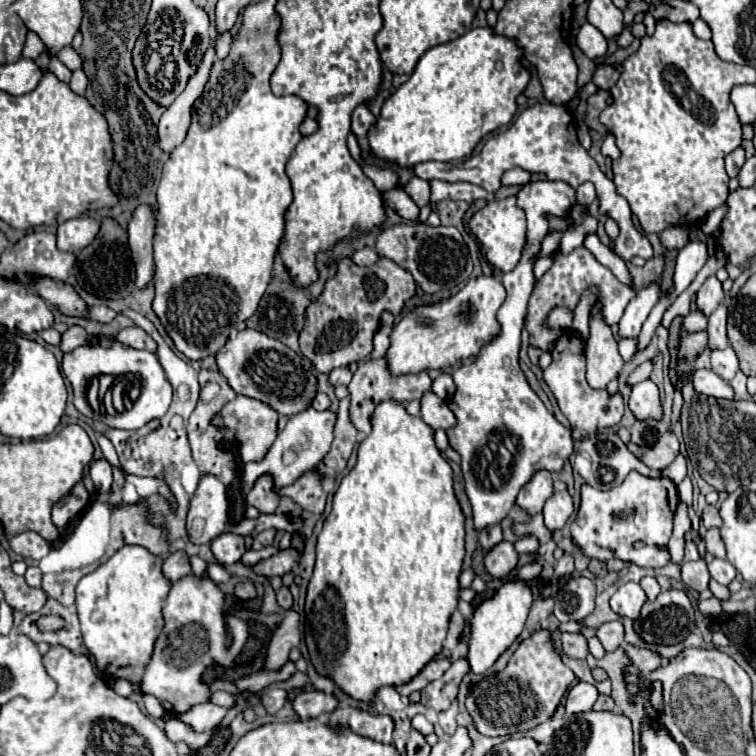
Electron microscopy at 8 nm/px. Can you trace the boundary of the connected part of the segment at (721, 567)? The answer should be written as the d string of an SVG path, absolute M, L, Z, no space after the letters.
M714 559L708 565L708 569L710 569L712 579L716 579L722 585L728 585L736 577L736 567L732 563L728 563L726 559Z

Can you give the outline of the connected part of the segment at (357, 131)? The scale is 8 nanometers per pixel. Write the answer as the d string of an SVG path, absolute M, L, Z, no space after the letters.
M360 103L353 111L351 131L358 137L358 143L360 143L360 147L362 147L364 151L370 151L370 149L368 149L366 135L368 135L370 125L374 125L374 121L376 121L376 117L368 111L368 107L366 107L364 103Z

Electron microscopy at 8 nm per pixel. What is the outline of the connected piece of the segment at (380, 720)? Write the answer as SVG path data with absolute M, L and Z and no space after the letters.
M338 707L330 713L332 727L346 725L354 733L362 737L370 737L382 743L392 741L392 731L394 731L394 719L390 715L372 715L368 711L356 709L356 707Z

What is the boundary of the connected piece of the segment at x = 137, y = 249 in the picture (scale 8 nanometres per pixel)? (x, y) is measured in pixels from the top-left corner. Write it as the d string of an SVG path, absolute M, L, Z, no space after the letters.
M140 205L136 207L132 221L128 225L128 245L132 251L132 261L136 267L136 287L146 289L154 275L154 257L152 257L152 237L156 229L154 209Z

